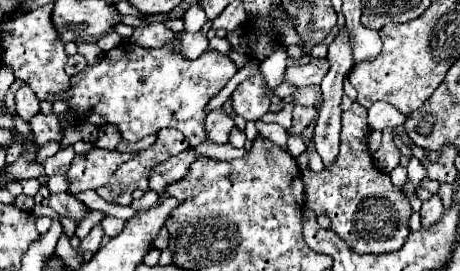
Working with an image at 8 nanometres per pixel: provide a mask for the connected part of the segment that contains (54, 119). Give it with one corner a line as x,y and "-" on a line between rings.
38,114
34,116
34,120
30,120
30,128
34,132
36,144
46,144
46,142
60,142
62,138
62,124
60,118
54,114

